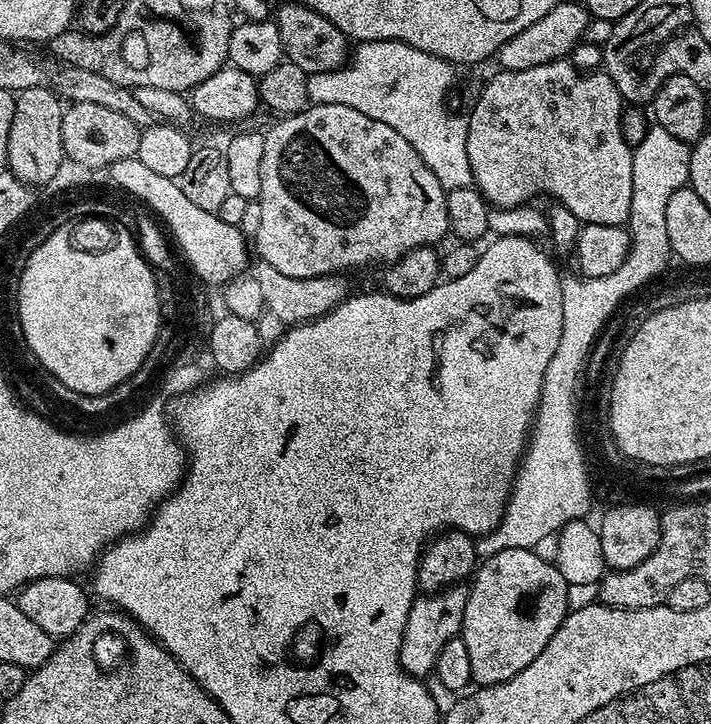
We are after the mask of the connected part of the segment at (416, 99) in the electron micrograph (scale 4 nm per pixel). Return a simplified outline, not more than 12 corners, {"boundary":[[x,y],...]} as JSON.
{"boundary":[[365,40],[308,77],[312,104],[398,130],[445,192],[473,187],[457,69]]}

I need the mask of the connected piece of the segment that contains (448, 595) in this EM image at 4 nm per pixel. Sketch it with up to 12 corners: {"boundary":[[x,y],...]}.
{"boundary":[[463,583],[417,595],[406,614],[400,665],[435,673],[438,654],[461,635]]}

